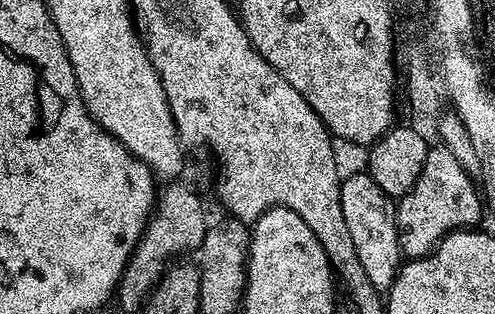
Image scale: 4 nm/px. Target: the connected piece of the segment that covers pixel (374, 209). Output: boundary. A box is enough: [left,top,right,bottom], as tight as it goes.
[340,172,402,292]

